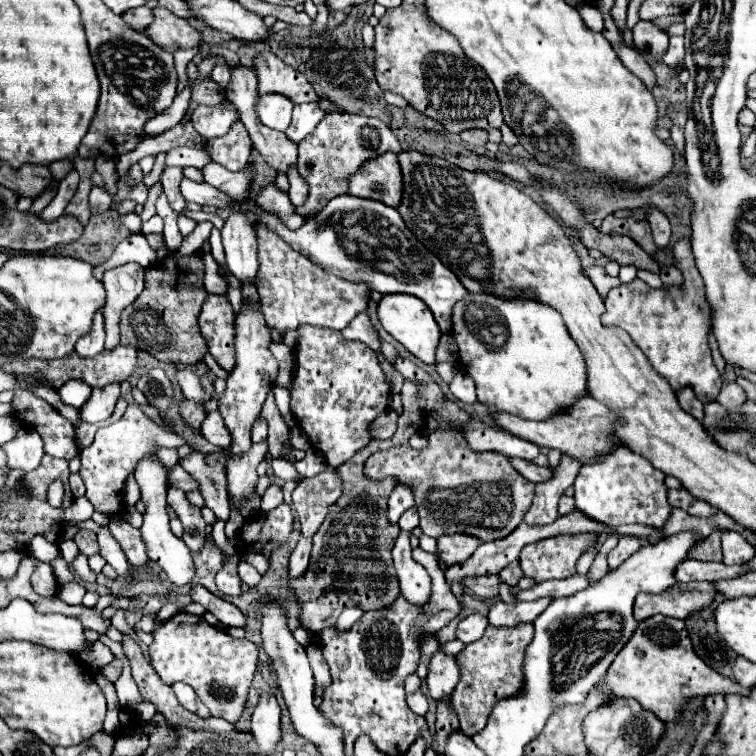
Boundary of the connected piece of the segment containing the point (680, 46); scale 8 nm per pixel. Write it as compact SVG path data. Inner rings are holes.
M671 36L671 38L669 38L669 46L667 46L665 54L663 54L663 62L665 62L667 66L675 66L675 62L677 62L677 60L683 60L683 56L685 56L683 38L681 38L681 36Z

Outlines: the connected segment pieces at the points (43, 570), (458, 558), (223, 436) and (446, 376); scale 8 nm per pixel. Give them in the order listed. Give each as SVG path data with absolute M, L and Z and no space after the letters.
M37 560L35 572L31 576L31 584L33 584L33 590L39 596L55 596L57 590L59 590L59 582L57 582L49 562L39 562Z
M441 536L437 538L437 556L445 566L453 566L465 562L477 546L473 536Z
M209 412L209 416L205 418L205 424L201 426L201 434L215 446L219 448L231 448L231 434L227 430L227 426L223 424L223 418L219 412Z
M437 362L435 368L437 368L437 374L441 376L441 380L443 380L445 384L449 384L451 378L453 378L453 374L455 374L455 366L449 364L449 362Z

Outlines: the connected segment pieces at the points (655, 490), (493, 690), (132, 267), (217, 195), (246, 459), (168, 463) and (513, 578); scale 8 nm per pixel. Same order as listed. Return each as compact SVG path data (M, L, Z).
M625 446L605 456L601 464L581 466L575 478L575 504L577 510L587 518L613 528L621 524L643 524L653 530L663 530L671 516L665 474L661 474L657 468L653 468L653 464L649 464L649 460L637 456Z
M521 624L515 628L489 626L485 632L485 640L467 644L465 650L457 656L461 664L461 680L451 694L451 704L459 716L461 730L465 736L475 736L485 728L487 718L499 700L507 700L521 692L525 648L531 644L531 638L533 638L531 624Z
M131 262L121 268L113 268L105 272L103 284L107 292L107 304L103 310L105 316L105 348L113 350L119 346L119 320L121 312L137 300L137 296L143 292L143 272L145 268Z
M187 178L181 182L181 194L185 196L187 202L195 202L199 206L209 206L209 208L229 208L229 204L235 202L233 198L219 192L217 188L205 184L205 182L197 184Z
M267 440L253 444L243 456L225 456L225 468L229 476L229 494L233 496L235 506L239 508L241 498L245 494L255 492L257 482L257 466L265 460Z
M161 448L159 460L163 460L163 466L169 472L173 468L173 464L177 464L177 450L175 448Z
M511 564L509 568L503 568L503 570L499 572L499 578L501 578L505 584L509 584L511 588L517 586L517 582L521 580L521 566L519 566L519 564Z

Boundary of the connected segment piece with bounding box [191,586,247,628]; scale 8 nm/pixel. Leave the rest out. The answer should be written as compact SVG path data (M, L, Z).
M193 586L191 598L193 598L193 602L201 604L207 612L211 612L223 626L229 626L229 628L231 626L233 628L245 628L247 626L247 618L243 616L243 612L237 606L217 598L205 586Z

